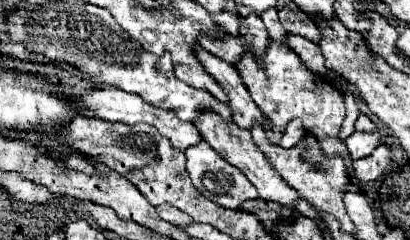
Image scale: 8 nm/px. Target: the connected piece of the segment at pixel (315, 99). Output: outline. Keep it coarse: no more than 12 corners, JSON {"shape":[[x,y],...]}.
{"shape":[[271,42],[237,70],[279,144],[291,118],[337,138],[343,92]]}

